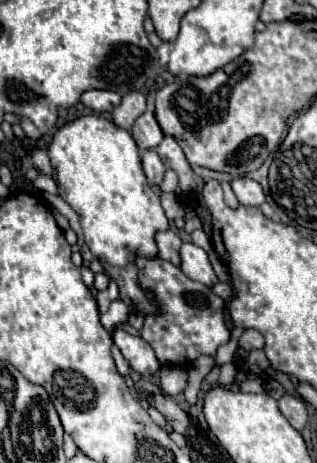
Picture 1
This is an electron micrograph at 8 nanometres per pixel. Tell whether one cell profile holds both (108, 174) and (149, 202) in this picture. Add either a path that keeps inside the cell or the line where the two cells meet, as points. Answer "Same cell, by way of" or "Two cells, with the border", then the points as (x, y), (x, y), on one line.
Same cell, by way of (119, 172), (138, 189), (140, 199)

